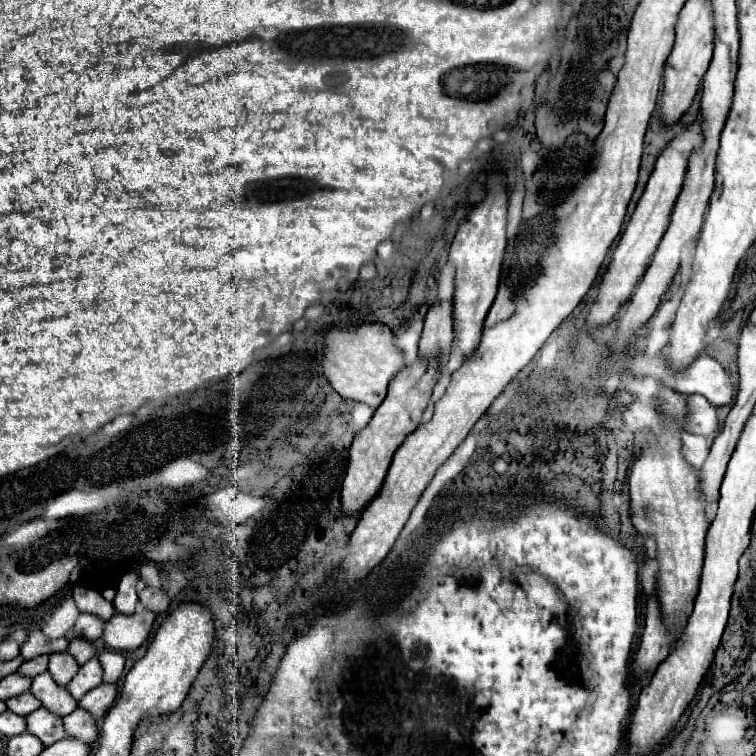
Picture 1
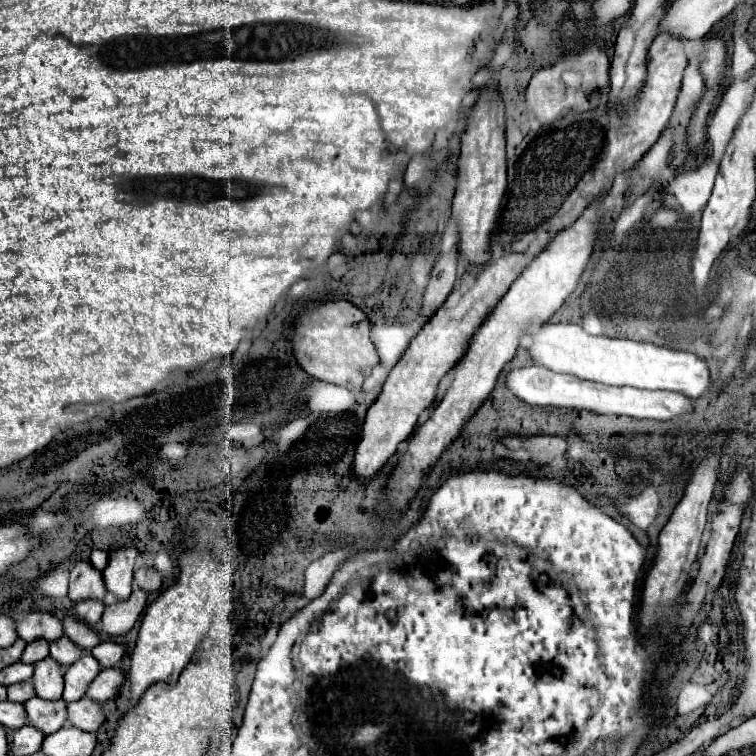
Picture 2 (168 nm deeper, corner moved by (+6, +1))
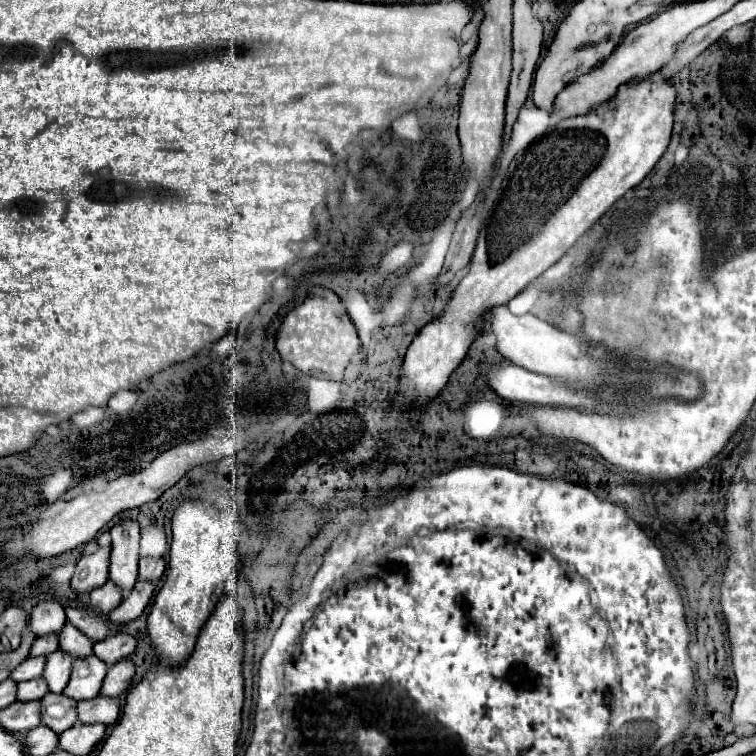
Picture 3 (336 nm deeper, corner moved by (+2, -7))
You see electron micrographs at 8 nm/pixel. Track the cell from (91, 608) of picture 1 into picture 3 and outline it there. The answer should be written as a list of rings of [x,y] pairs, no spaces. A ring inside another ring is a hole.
[[[101,547],[93,555],[85,555],[79,559],[75,567],[75,575],[71,579],[71,589],[75,593],[89,593],[107,583],[109,551],[111,551],[109,547]]]

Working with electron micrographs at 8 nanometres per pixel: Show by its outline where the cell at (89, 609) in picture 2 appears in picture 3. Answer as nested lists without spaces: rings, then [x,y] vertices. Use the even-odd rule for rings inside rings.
[[[109,581],[109,583],[103,585],[101,589],[93,589],[89,597],[91,597],[91,607],[93,607],[97,613],[109,615],[109,613],[123,601],[123,591]]]

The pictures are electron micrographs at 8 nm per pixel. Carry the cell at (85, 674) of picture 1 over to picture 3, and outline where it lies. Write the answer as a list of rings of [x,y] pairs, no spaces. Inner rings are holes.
[[[95,655],[87,657],[87,659],[75,659],[71,681],[65,687],[63,695],[69,699],[75,699],[75,701],[93,699],[99,695],[105,675],[107,675],[107,665],[101,659],[97,659]]]

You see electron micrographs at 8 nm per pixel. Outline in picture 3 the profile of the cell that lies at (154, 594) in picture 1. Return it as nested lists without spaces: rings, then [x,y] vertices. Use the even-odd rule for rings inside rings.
[[[139,559],[139,579],[143,581],[159,581],[165,571],[165,561],[163,559]]]

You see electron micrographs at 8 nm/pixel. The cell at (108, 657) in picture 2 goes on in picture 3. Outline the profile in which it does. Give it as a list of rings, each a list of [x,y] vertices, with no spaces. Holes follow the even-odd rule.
[[[109,635],[107,639],[93,645],[93,653],[107,665],[115,665],[121,659],[127,659],[135,651],[135,645],[137,641],[131,635]]]

